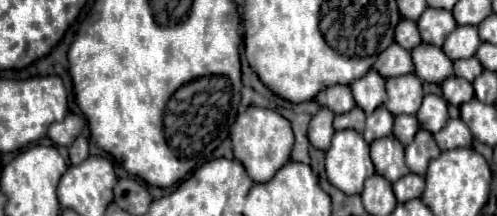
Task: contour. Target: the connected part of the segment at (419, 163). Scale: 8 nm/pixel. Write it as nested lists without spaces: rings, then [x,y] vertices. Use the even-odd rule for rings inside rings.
[[[420,129],[412,141],[412,145],[406,147],[406,165],[412,173],[424,175],[428,169],[428,161],[438,157],[440,149],[434,141],[434,135],[426,129]]]

